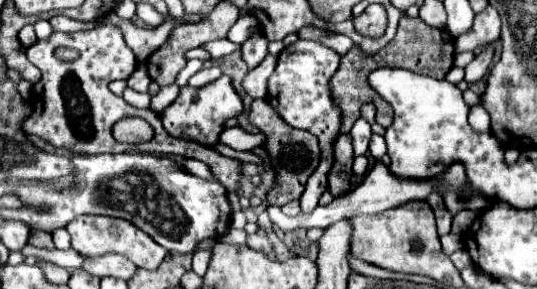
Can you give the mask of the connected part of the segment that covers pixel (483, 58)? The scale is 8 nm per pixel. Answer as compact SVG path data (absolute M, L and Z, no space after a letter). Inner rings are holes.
M487 45L467 67L465 67L465 81L467 83L473 83L473 81L479 81L489 65L491 65L491 59L493 59L493 45Z

